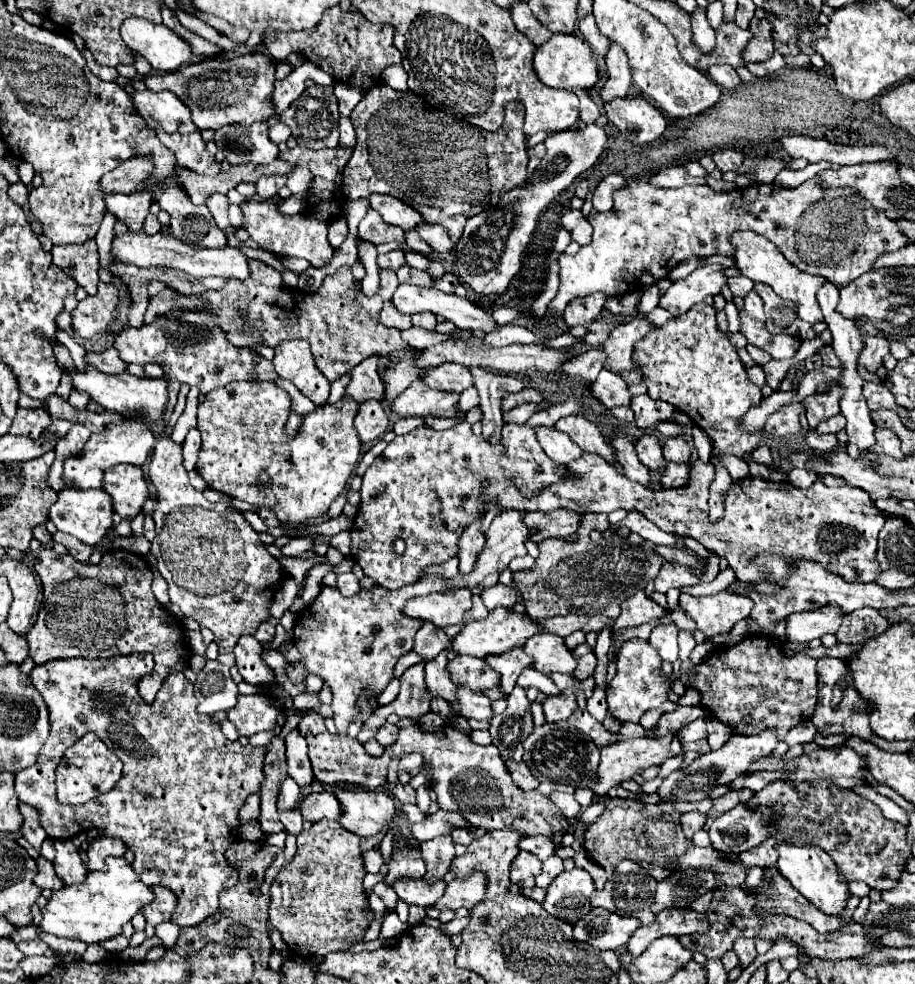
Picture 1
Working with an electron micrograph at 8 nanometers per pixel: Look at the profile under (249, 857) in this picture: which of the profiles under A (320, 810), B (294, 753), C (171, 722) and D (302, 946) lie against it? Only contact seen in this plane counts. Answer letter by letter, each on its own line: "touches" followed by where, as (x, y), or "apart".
A: apart
B: apart
C: touches (224, 890)
D: touches (270, 893)

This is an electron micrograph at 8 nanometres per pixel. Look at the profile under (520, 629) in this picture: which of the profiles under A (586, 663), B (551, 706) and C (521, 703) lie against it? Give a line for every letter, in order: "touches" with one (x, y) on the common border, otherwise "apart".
A: apart
B: apart
C: apart

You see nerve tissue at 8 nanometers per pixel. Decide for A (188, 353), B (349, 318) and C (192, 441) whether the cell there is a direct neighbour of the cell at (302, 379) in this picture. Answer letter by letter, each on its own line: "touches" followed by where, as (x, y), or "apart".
A: touches (274, 368)
B: touches (314, 360)
C: apart

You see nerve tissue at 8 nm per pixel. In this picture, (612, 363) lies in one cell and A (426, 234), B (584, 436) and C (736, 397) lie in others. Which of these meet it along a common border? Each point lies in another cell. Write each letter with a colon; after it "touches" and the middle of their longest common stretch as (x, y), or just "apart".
A: apart
B: apart
C: touches (634, 348)

